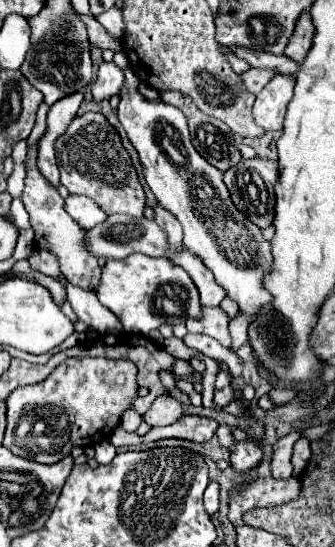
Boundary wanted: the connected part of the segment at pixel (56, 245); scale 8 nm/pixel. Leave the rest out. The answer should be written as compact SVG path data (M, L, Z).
M43 103L37 111L37 123L31 131L31 137L27 141L27 159L25 159L25 167L27 167L27 177L25 177L25 189L21 195L21 201L31 217L31 225L35 229L35 245L49 249L51 253L55 253L59 257L61 263L61 271L63 275L83 287L83 289L95 289L99 283L99 275L101 275L101 267L97 263L97 259L85 249L83 239L85 239L85 229L79 227L63 209L63 197L57 193L57 189L53 185L47 183L45 177L39 175L39 167L37 167L37 141L39 137L45 133L45 117L47 117L49 107Z

